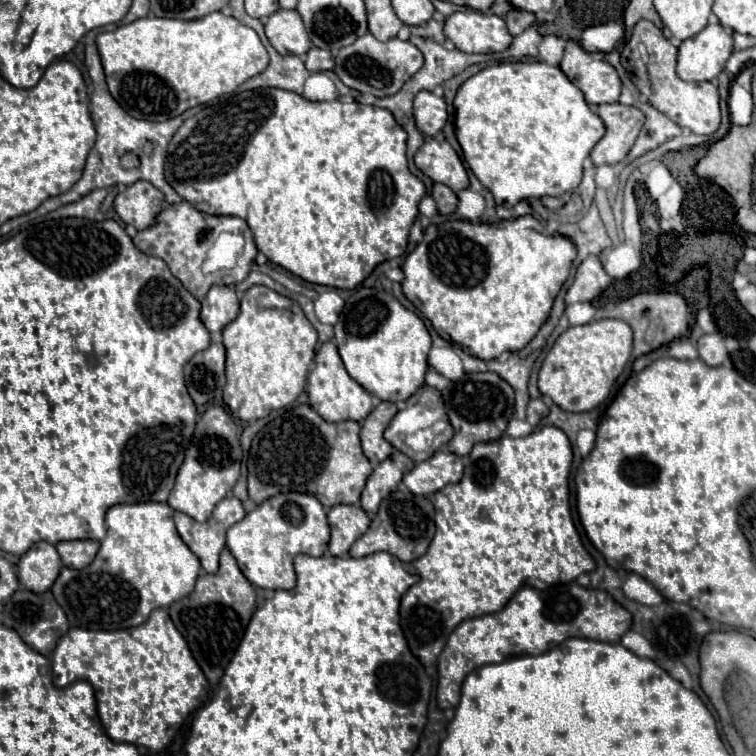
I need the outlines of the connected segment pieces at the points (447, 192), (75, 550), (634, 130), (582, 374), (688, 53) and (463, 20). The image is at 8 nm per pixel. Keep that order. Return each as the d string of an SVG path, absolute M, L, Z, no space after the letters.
M435 184L431 196L437 202L439 214L451 214L451 212L455 212L455 208L457 208L457 196L455 196L455 192L451 188L447 188L443 184Z
M69 540L57 544L57 552L61 556L63 566L81 570L93 562L93 556L99 550L99 542L95 540Z
M601 104L597 114L605 122L605 136L595 144L591 152L591 160L595 166L601 164L617 164L625 160L629 150L635 144L639 130L643 128L645 114L635 106L615 104Z
M597 320L567 328L539 370L539 390L565 412L589 412L611 392L633 352L633 332L623 320Z
M709 24L679 46L677 74L687 82L713 82L733 52L733 36L721 24Z
M475 10L455 12L445 20L445 36L461 52L503 52L509 48L513 36L505 20L495 14Z

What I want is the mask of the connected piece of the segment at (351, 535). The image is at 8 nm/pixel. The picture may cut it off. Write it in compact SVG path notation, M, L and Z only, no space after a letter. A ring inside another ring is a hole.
M339 504L327 512L331 526L329 552L333 556L347 556L353 542L369 528L369 516L361 506Z

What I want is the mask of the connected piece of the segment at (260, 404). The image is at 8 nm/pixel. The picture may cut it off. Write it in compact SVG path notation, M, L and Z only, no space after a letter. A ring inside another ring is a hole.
M251 286L241 298L241 314L223 330L223 344L227 348L227 384L223 388L223 402L235 418L249 422L265 418L271 410L279 410L295 402L305 390L309 366L313 364L315 356L317 330L305 318L297 302L277 294L267 286Z

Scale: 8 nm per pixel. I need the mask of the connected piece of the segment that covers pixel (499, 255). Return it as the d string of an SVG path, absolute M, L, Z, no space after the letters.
M521 216L521 218L515 218L511 222L507 220L507 222L501 222L501 224L473 224L473 222L467 222L467 220L449 220L447 226L435 226L435 224L431 224L425 230L423 242L417 244L415 250L405 258L405 262L401 266L403 272L405 272L403 294L413 302L413 306L421 314L425 314L431 320L433 328L437 330L437 334L443 340L459 344L471 356L477 356L481 360L493 360L493 358L501 356L503 352L521 350L521 348L525 348L533 340L533 336L539 332L539 328L543 326L543 322L549 318L551 306L555 302L555 296L559 294L561 286L569 278L569 272L571 272L571 266L573 266L575 256L577 256L577 248L575 248L575 244L569 238L565 238L561 234L547 234L547 232L543 232L541 230L541 224L533 216Z

